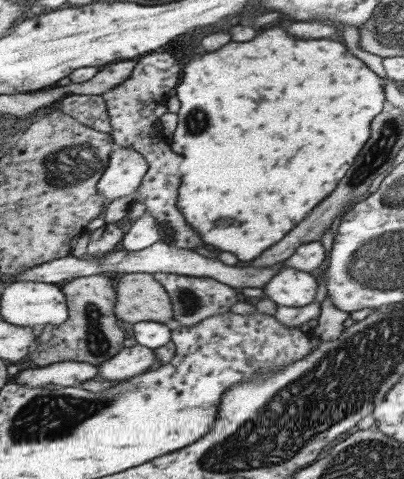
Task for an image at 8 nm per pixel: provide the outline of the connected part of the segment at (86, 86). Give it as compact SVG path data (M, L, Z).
M137 59L112 62L99 69L97 74L84 83L69 83L66 90L70 94L100 95L112 92L132 76Z

